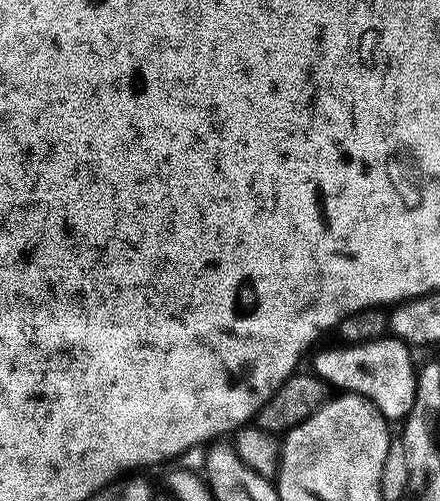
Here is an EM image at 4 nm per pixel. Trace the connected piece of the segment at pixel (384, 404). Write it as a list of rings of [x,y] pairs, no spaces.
[[[385,336],[374,338],[371,342],[359,342],[356,346],[347,344],[341,350],[326,350],[316,358],[314,373],[323,378],[329,387],[349,394],[360,394],[368,398],[389,420],[403,419],[412,413],[417,405],[416,375],[417,367],[412,367],[413,351],[399,338]]]

